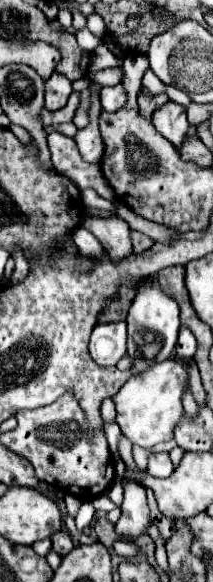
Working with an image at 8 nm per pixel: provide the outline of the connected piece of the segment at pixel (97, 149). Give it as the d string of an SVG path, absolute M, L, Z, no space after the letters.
M93 81L89 86L92 92L91 108L89 109L90 123L87 128L79 130L75 136L75 142L79 146L81 156L87 162L99 162L105 154L105 144L101 142L101 134L99 134L99 126L97 126L97 118L101 114L101 103L99 99L100 86Z

